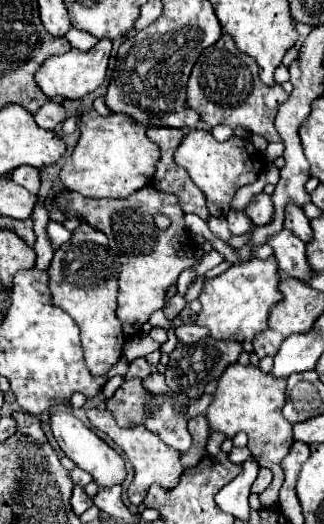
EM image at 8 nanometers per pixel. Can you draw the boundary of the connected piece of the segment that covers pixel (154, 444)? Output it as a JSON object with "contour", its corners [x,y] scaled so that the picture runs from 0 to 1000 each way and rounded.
{"contour":[[[275,781],[269,784],[269,796],[275,796],[275,803],[281,803],[281,811],[299,819],[299,823],[318,823],[318,826],[330,826],[349,842],[355,842],[355,849],[392,868],[392,876],[404,880],[404,887],[410,887],[410,895],[417,895],[417,914],[410,914],[410,922],[398,926],[398,933],[392,933],[392,945],[398,945],[398,952],[404,952],[404,960],[410,964],[435,964],[435,956],[448,952],[448,945],[454,945],[454,933],[472,926],[472,922],[491,922],[491,926],[503,926],[509,933],[534,933],[546,922],[552,922],[552,910],[559,910],[559,903],[565,903],[565,887],[559,887],[559,880],[552,880],[552,861],[540,861],[540,857],[522,857],[522,849],[509,849],[478,826],[466,826],[466,823],[454,823],[441,811],[429,811],[429,815],[404,815],[404,819],[373,819],[361,807],[355,807],[355,800],[349,800],[349,792],[330,784],[330,781]]]}

